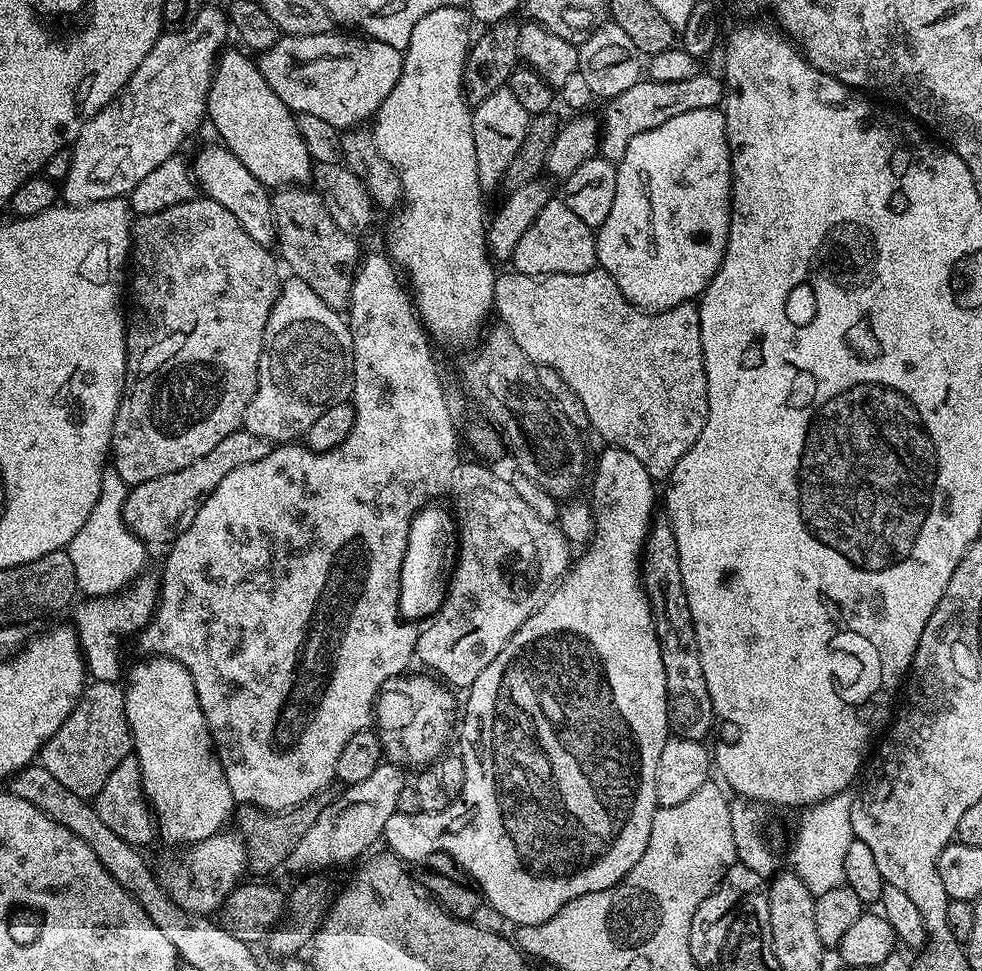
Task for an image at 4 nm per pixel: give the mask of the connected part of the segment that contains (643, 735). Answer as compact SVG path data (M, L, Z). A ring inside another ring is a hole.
M611 446L605 447L603 450L605 452L601 454L600 461L596 464L596 473L592 476L592 500L590 499L590 507L596 529L592 533L591 540L588 541L586 547L581 551L585 552L581 556L579 553L573 559L568 571L560 579L559 584L548 593L548 597L544 599L538 611L530 614L530 618L526 618L526 622L522 622L522 626L513 634L510 642L506 642L502 654L498 654L498 658L494 658L494 662L490 662L490 666L486 666L486 670L482 670L482 674L478 674L478 678L472 683L471 688L467 689L466 696L468 696L468 701L465 704L463 701L462 719L458 724L458 740L460 736L460 748L458 748L458 752L459 755L463 756L464 765L466 766L466 786L462 786L459 797L449 802L446 810L442 810L441 812L420 811L418 814L402 814L401 812L390 814L390 819L386 821L384 835L382 837L383 843L388 843L387 851L393 856L399 856L405 862L419 862L422 858L426 858L430 854L438 854L439 852L444 852L446 855L452 856L459 868L463 868L465 873L478 885L483 899L487 904L494 906L494 910L498 910L498 914L502 914L505 921L512 926L538 926L542 922L554 918L554 914L558 914L558 910L562 910L562 906L566 906L566 902L574 902L574 898L582 898L582 894L594 894L598 890L613 888L614 885L624 881L626 874L630 874L630 870L634 870L634 866L638 863L638 858L642 858L642 854L646 854L646 842L650 842L650 826L654 822L654 814L658 807L656 795L654 794L654 770L658 770L658 757L661 756L662 746L668 741L670 735L670 729L668 727L668 695L666 694L666 670L662 670L662 650L660 649L658 634L654 626L652 608L648 605L648 595L644 592L644 581L642 579L644 542L648 538L649 528L654 523L652 511L655 510L656 504L658 508L658 488L653 481L652 475L648 473L648 468L642 466L642 462L638 462L638 458L634 458L634 454L626 454L626 450Z

